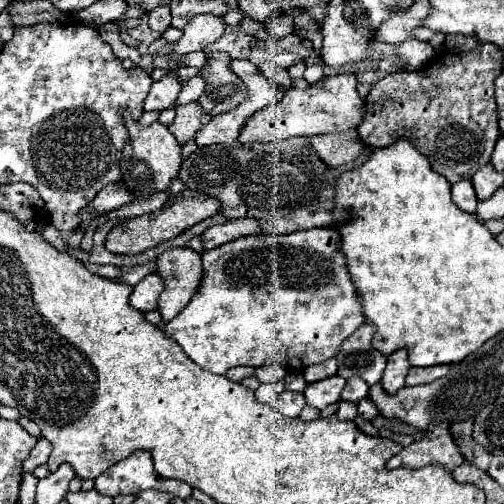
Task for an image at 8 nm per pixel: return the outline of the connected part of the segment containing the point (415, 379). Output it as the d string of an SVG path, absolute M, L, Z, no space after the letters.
M430 366L430 368L410 368L406 376L406 386L416 386L416 384L430 384L440 376L446 376L450 368L448 366Z

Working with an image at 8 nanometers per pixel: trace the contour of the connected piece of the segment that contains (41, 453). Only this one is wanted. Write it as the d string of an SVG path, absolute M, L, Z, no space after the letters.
M40 438L38 444L30 450L28 458L22 462L22 470L24 470L24 472L32 472L36 466L44 464L44 462L48 460L48 456L50 456L50 448L52 448L50 442L44 440L44 438Z

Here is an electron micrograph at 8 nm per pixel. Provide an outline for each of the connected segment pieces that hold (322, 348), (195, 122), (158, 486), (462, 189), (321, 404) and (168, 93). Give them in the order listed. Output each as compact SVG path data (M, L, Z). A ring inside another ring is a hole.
M312 228L312 230L300 230L300 232L292 232L292 234L262 234L262 236L244 236L238 240L232 240L228 244L222 244L218 248L212 248L208 252L202 254L202 262L204 262L204 280L200 284L198 294L194 296L194 302L188 304L188 308L184 308L174 320L170 320L164 328L164 332L174 338L182 350L196 362L200 364L204 370L210 370L214 374L226 374L230 368L234 366L266 366L269 364L280 364L287 366L287 369L296 370L296 366L300 366L302 371L312 364L324 362L332 356L338 354L342 342L352 336L352 332L364 324L366 316L358 298L358 290L350 278L348 266L346 266L346 258L342 254L340 248L340 234L334 232L334 228Z
M190 102L190 104L182 104L176 106L176 118L174 122L168 126L168 130L176 136L176 140L184 146L190 138L194 138L194 134L198 132L198 128L202 128L212 114L200 110L202 106L198 102Z
M138 450L124 458L122 462L112 464L106 472L96 478L96 490L102 494L138 494L142 490L162 490L170 492L182 500L192 494L192 486L182 480L170 480L158 476L150 452Z
M462 180L462 182L458 182L458 184L452 186L452 202L460 210L466 210L466 212L474 214L478 200L476 200L476 192L474 192L470 180Z
M330 376L326 380L308 384L308 388L304 390L306 402L314 408L326 408L328 404L334 404L340 400L340 392L344 390L346 380L342 376Z
M164 76L160 82L154 82L152 88L150 88L150 94L148 98L144 100L144 110L166 110L166 108L172 108L178 94L180 94L180 82L172 76Z

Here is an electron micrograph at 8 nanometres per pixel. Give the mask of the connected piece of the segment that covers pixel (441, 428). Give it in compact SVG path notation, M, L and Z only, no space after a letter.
M438 424L430 428L430 432L420 442L402 448L402 452L398 452L392 460L396 462L396 466L402 464L402 468L412 470L426 464L442 464L448 472L452 472L454 466L460 466L464 462L464 456L454 444L448 424Z

